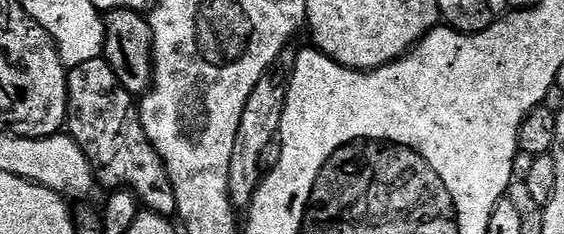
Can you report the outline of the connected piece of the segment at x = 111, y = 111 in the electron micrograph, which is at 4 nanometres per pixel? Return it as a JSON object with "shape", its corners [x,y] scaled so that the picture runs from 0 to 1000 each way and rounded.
{"shape":[[[179,248],[160,265],[135,265],[129,278],[121,312],[117,547],[142,637],[154,658],[172,774],[179,791],[186,786],[186,808],[191,812],[225,803],[227,816],[241,833],[241,850],[264,906],[277,906],[282,923],[300,932],[310,927],[314,919],[312,833],[309,829],[309,795],[301,778],[301,744],[284,688],[284,662],[273,641],[266,590],[259,590],[259,556],[248,517],[238,415],[227,397],[223,368],[216,368],[216,350],[209,350],[209,333],[197,282],[191,278],[190,256]]]}

